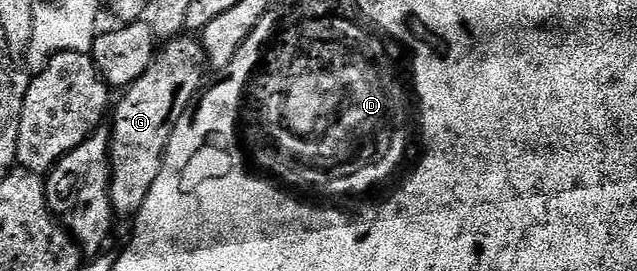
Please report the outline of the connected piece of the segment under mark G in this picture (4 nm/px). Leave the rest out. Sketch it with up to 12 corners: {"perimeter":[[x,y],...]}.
{"perimeter":[[166,40],[114,104],[111,204],[145,205],[181,113],[204,86],[207,54]]}

